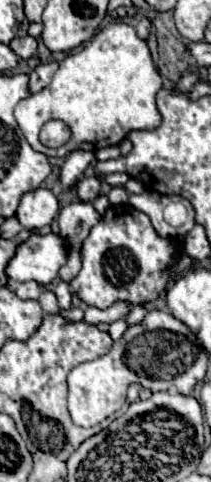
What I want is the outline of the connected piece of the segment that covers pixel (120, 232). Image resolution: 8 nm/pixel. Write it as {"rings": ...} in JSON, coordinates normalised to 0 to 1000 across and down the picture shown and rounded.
{"rings":[[[526,425],[393,504],[393,554],[327,587],[327,604],[412,633],[507,641],[555,624],[687,633],[735,624],[848,562],[905,554],[915,537],[858,517],[839,492],[763,492],[706,450],[621,425]]]}

